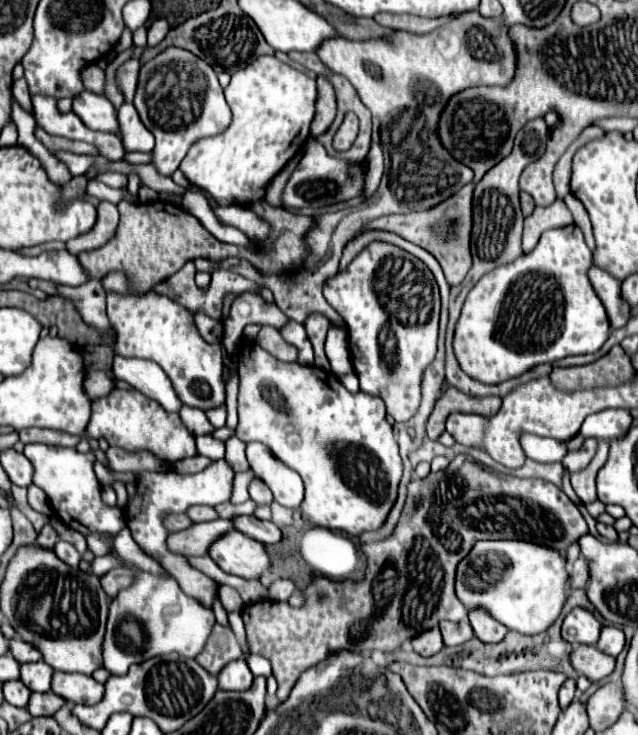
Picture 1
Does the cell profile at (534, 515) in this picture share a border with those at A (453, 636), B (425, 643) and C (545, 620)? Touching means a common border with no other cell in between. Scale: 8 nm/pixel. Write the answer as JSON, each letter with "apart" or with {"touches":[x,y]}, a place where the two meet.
{"A":{"touches":[451,621]},"B":{"touches":[424,632]},"C":{"touches":[494,539]}}

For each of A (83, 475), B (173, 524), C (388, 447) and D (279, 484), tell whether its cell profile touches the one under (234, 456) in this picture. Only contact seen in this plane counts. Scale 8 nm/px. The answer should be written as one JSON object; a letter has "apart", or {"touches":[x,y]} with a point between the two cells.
{"A":"apart","B":"apart","C":{"touches":[239,439]},"D":{"touches":[246,457]}}

